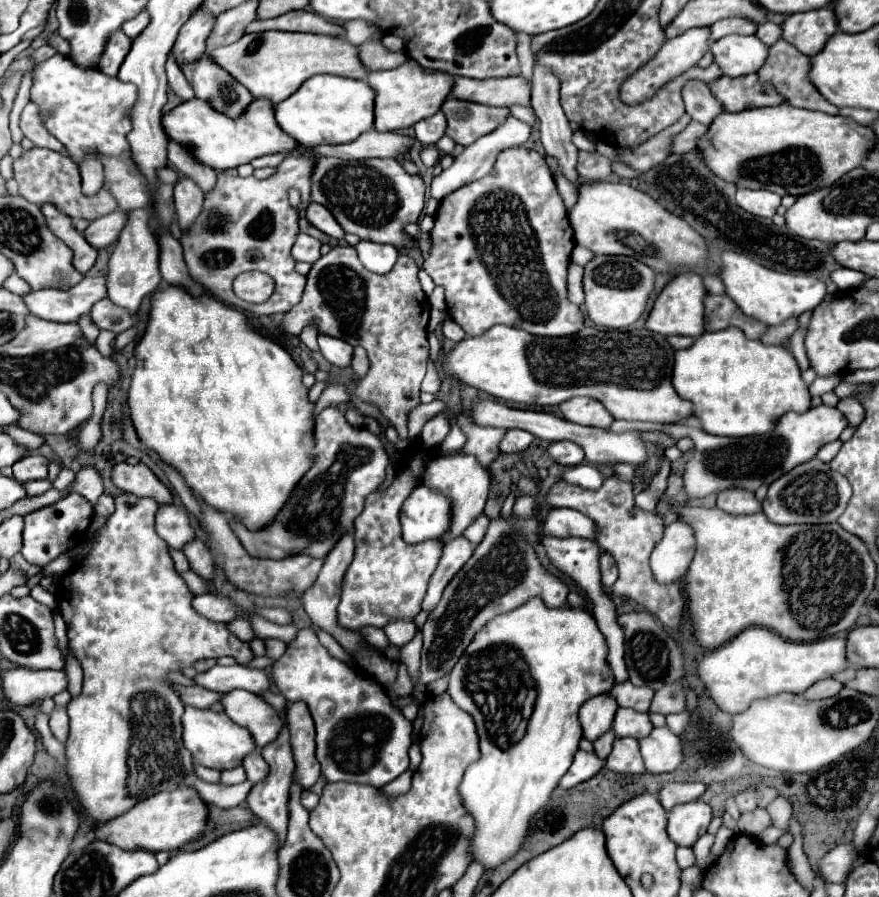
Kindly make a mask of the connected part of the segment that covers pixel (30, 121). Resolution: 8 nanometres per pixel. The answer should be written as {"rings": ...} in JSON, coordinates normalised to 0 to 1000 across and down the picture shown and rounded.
{"rings":[[[32,114],[32,116],[27,118],[25,127],[23,127],[23,145],[25,145],[25,149],[27,149],[32,156],[36,156],[39,163],[43,163],[43,165],[55,165],[55,167],[64,167],[64,169],[71,167],[71,161],[68,161],[64,154],[59,154],[59,152],[55,149],[55,145],[50,143],[50,138],[48,138],[48,134],[46,134],[46,123],[43,123],[43,118],[36,116],[36,114]]]}

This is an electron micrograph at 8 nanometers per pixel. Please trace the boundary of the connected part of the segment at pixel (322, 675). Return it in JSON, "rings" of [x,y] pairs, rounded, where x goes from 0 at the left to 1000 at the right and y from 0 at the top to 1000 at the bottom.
{"rings":[[[355,700],[339,702],[337,711],[325,718],[325,729],[309,742],[309,760],[316,771],[328,780],[344,780],[350,785],[359,807],[359,845],[366,852],[366,863],[373,872],[405,872],[421,876],[439,876],[457,861],[464,858],[464,834],[469,832],[469,807],[446,787],[437,765],[425,756],[410,754],[398,740],[375,731],[362,716]]]}

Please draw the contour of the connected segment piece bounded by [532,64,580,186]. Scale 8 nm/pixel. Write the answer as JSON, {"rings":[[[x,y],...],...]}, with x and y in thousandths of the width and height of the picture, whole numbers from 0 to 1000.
{"rings":[[[608,74],[608,87],[605,87],[605,120],[614,134],[614,149],[617,149],[617,163],[621,167],[621,172],[635,176],[635,183],[637,183],[637,190],[642,192],[642,196],[653,203],[655,207],[658,205],[658,192],[655,192],[655,176],[658,176],[658,167],[655,163],[651,161],[651,143],[642,129],[642,123],[637,118],[637,91],[635,87],[621,78],[619,74]]]}

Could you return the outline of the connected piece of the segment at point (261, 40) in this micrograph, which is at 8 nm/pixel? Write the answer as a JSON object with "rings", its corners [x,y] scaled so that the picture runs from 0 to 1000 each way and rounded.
{"rings":[[[296,36],[278,38],[271,47],[239,56],[243,69],[278,94],[289,109],[303,109],[316,116],[332,107],[350,87],[359,82],[380,82],[394,87],[416,89],[419,78],[407,69],[407,54],[394,42],[375,42],[371,38],[353,36]]]}

